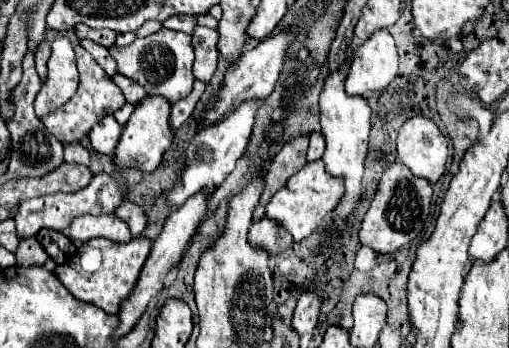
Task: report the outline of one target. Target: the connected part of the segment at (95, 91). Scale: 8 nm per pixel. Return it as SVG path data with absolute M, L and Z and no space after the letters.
M75 45L77 69L79 69L79 89L77 93L59 109L51 111L47 117L41 117L41 123L53 133L61 143L77 143L89 135L93 125L97 125L105 115L113 115L117 109L125 105L125 97L121 89L111 81L111 77L97 65L97 61L83 49L83 45Z

